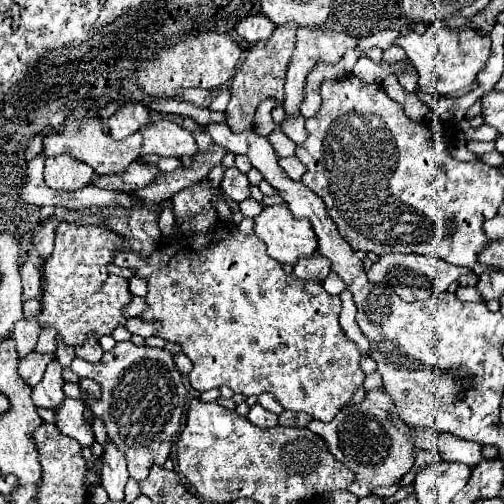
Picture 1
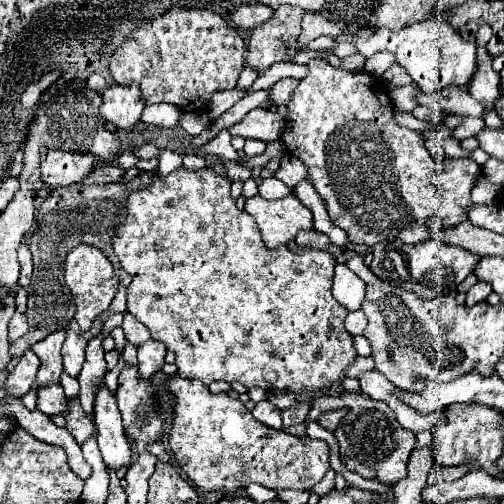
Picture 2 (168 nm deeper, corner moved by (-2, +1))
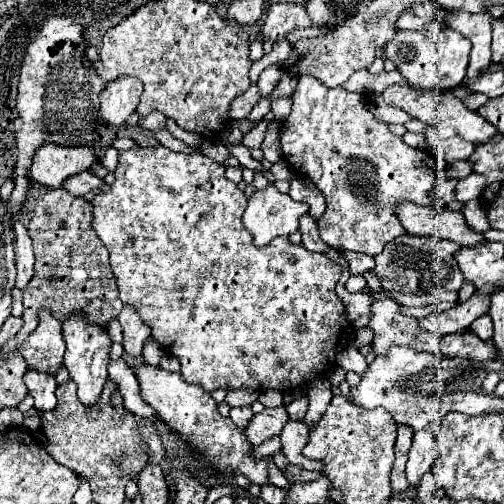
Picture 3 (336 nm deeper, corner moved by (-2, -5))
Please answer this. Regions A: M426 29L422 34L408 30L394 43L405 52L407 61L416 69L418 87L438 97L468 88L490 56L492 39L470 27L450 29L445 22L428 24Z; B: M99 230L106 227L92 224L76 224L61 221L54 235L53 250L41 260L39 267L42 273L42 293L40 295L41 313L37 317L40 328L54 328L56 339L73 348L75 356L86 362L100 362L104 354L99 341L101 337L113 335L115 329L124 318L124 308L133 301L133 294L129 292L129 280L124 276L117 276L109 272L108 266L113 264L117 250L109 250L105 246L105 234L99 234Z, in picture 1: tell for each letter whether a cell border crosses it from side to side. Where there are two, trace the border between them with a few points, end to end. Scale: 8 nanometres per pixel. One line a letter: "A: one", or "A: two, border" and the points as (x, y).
A: one
B: two, border (98, 341), (91, 338), (83, 345), (73, 348)

